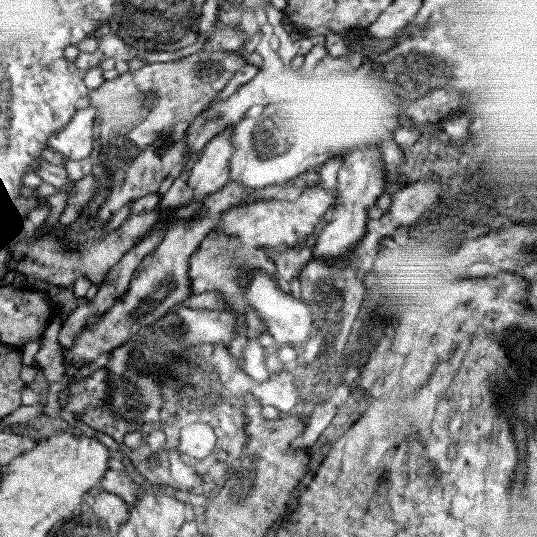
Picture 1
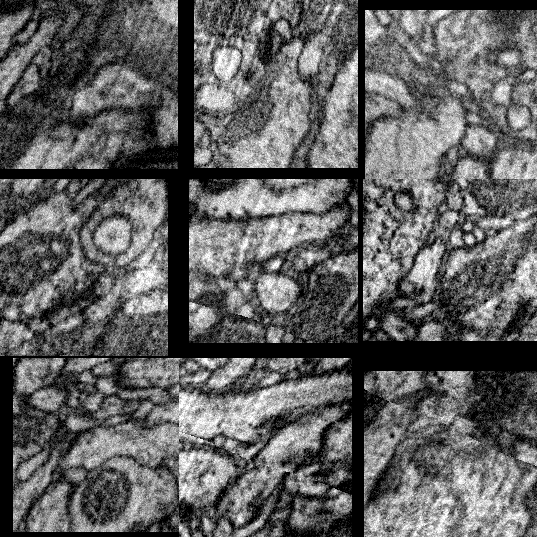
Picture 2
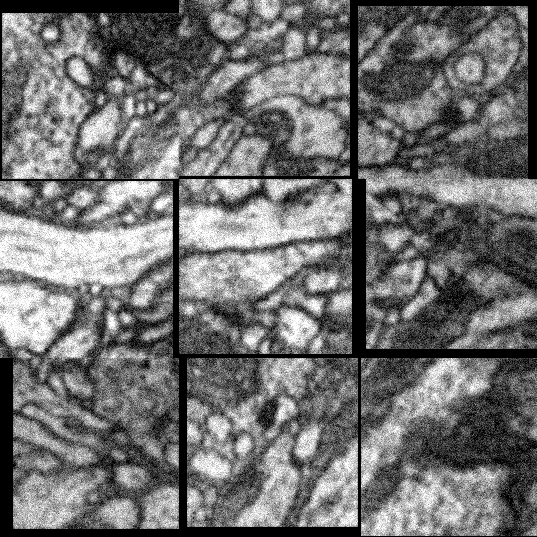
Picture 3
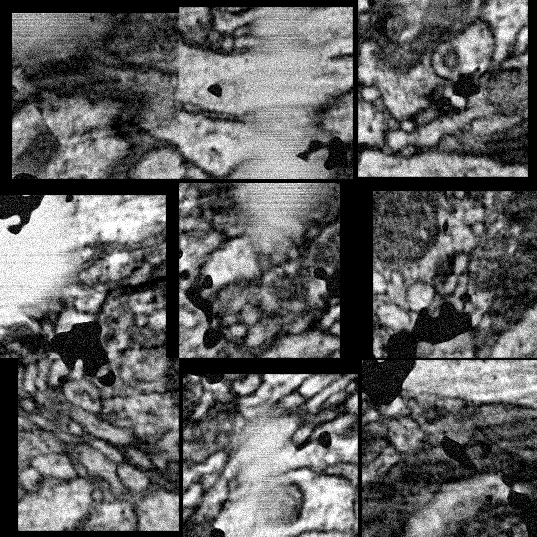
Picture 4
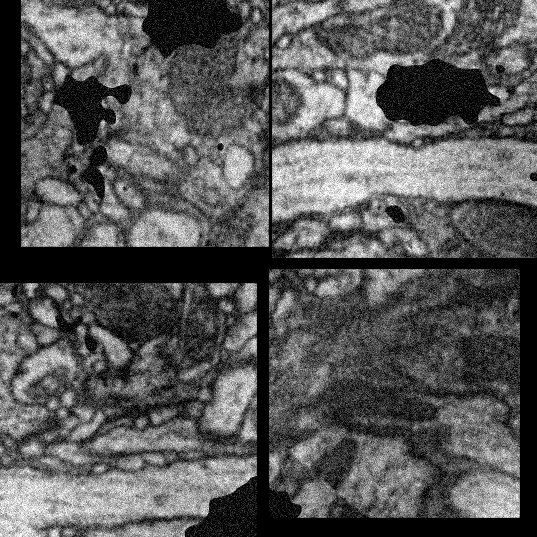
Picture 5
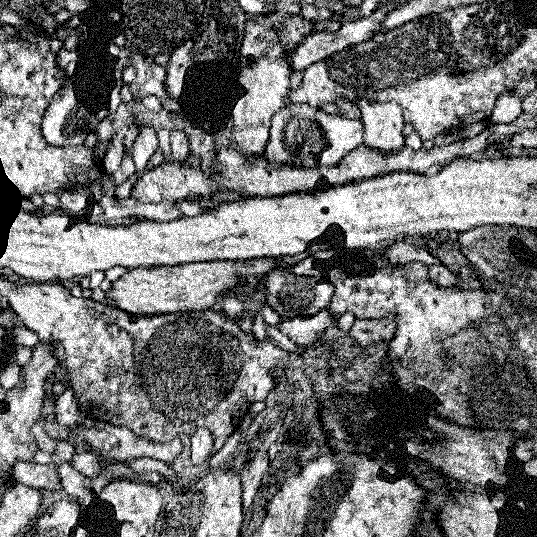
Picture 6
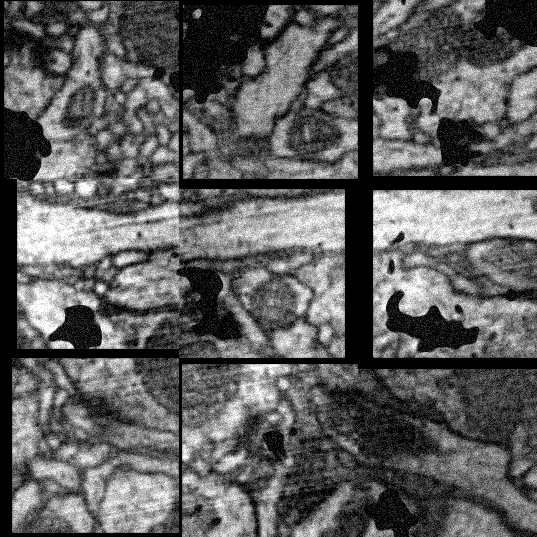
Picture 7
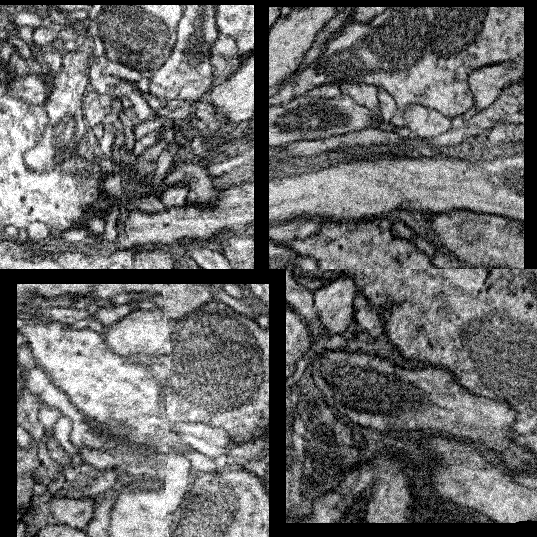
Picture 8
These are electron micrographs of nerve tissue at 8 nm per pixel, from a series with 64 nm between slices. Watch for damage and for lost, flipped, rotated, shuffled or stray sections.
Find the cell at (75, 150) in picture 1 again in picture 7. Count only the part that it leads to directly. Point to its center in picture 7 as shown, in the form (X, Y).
(81, 102)

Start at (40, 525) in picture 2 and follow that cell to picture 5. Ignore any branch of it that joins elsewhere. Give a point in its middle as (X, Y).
(233, 389)

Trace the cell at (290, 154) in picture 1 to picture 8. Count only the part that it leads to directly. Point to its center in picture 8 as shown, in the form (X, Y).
(305, 119)

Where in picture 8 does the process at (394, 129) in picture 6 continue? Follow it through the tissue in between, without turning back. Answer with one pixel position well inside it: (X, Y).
(366, 94)

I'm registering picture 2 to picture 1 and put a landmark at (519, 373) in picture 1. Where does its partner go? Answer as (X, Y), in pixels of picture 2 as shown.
(519, 405)

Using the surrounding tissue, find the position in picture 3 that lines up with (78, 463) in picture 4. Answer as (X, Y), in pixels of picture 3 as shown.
(70, 463)

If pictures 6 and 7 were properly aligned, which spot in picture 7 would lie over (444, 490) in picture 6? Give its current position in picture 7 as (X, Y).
(459, 504)

